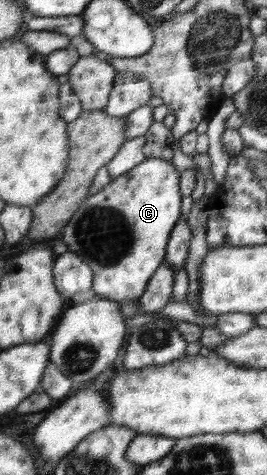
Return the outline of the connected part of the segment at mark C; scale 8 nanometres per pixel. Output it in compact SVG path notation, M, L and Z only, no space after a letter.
M150 158L142 161L95 194L76 211L76 219L68 224L62 240L68 250L82 257L94 272L93 290L96 296L115 299L137 299L154 277L166 255L168 237L180 220L182 196L178 191L180 173L172 161Z

